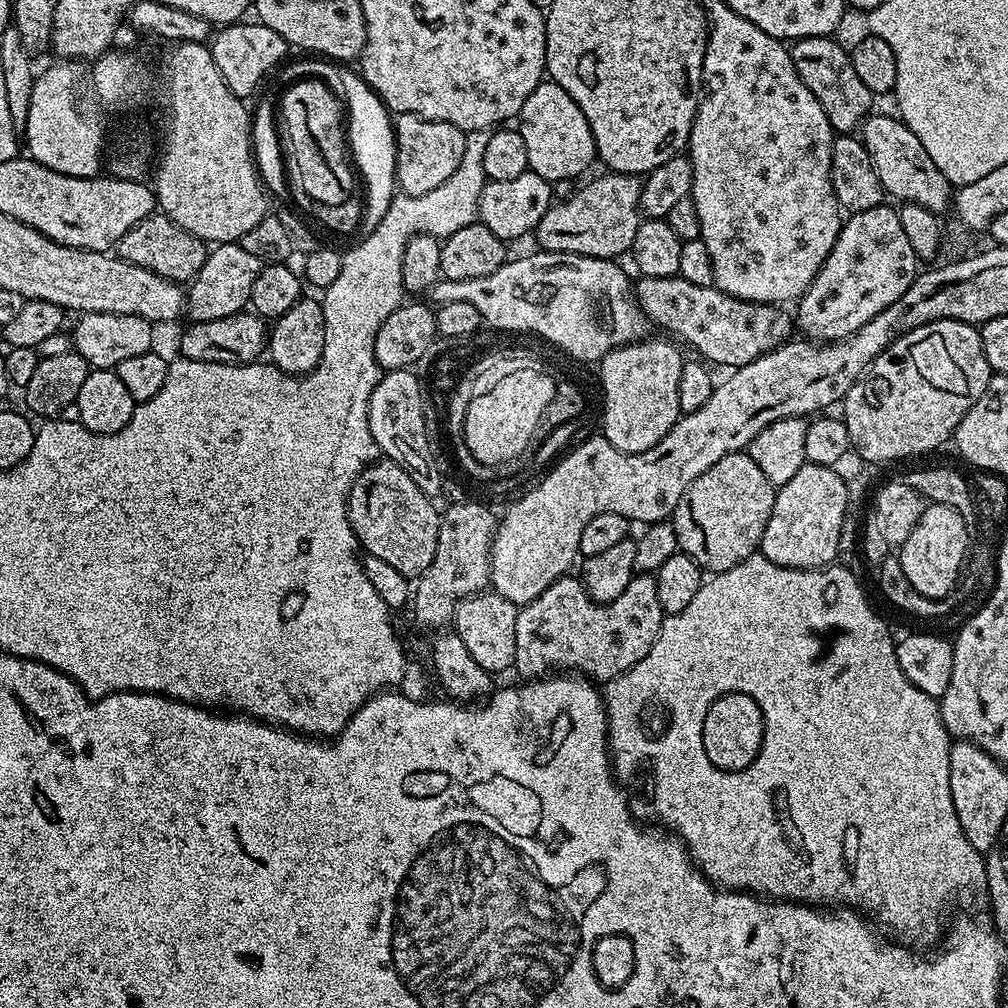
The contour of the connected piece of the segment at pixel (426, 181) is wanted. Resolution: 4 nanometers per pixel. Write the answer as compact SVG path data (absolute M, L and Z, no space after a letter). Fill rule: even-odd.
M400 114L395 117L394 127L396 135L396 184L405 197L418 198L422 194L436 191L438 186L442 186L446 182L446 178L450 178L454 174L454 170L462 167L462 154L468 145L468 137L458 126L450 126L450 122L424 120L420 116Z

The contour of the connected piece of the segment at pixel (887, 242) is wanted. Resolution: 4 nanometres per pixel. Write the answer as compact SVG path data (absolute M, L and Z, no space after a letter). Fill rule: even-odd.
M883 203L870 210L854 212L843 221L826 262L798 300L798 305L800 304L798 328L799 331L801 328L805 332L801 332L805 337L816 342L845 340L850 334L866 326L866 322L870 322L874 314L882 314L882 310L886 310L890 302L898 302L898 298L902 298L902 294L906 294L906 290L914 282L914 278L918 275L916 255L910 246L910 238L906 238L906 234L902 231L899 211L895 207L888 207L887 203Z

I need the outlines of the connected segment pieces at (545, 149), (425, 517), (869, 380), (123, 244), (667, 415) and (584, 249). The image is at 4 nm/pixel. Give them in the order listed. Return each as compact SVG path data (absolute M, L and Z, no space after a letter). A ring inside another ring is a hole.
M542 82L534 94L522 102L518 131L522 134L522 142L526 142L530 171L549 182L572 180L582 175L591 166L592 160L594 164L597 159L596 143L582 110L574 98L570 98L570 94L566 94L566 90L557 84Z
M377 459L356 473L356 480L348 489L348 527L354 530L356 543L367 555L382 558L389 566L394 566L404 576L415 578L434 562L434 550L438 546L438 530L441 513L436 512L433 501L418 486L414 486L414 478L402 470L393 460Z
M935 320L899 336L885 352L878 354L867 372L844 395L842 419L852 439L854 452L864 462L877 466L883 460L904 460L907 456L920 456L923 452L934 451L947 440L949 443L970 406L982 398L993 375L982 350L982 338L977 325L957 320Z
M153 214L142 218L138 226L122 234L122 238L114 249L115 255L121 260L129 260L134 266L142 266L179 285L191 282L198 274L198 270L202 270L209 251L209 245L205 241L190 234L190 230L182 230L178 222L174 222L169 216L163 214Z
M645 338L616 348L599 361L600 384L604 387L604 439L623 452L650 450L676 424L682 413L678 406L678 378L685 357L666 340Z
M605 171L604 176L584 184L573 196L568 196L564 201L553 203L552 207L542 214L538 222L534 239L539 247L546 252L569 252L579 256L593 256L603 260L620 258L620 255L631 253L634 234L638 234L638 226L642 219L640 211L640 176L628 176L625 172Z

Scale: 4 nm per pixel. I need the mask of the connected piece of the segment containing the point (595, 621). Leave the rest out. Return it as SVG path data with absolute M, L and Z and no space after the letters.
M579 575L560 576L549 588L542 590L538 598L534 598L517 611L514 622L515 671L520 671L524 678L544 678L549 674L564 674L571 670L596 682L611 682L619 678L623 672L628 672L630 666L642 662L646 654L650 654L665 615L658 602L655 575L633 575L630 586L626 586L626 590L622 590L622 594L618 594L618 598L614 598L608 604L596 603L588 595Z

